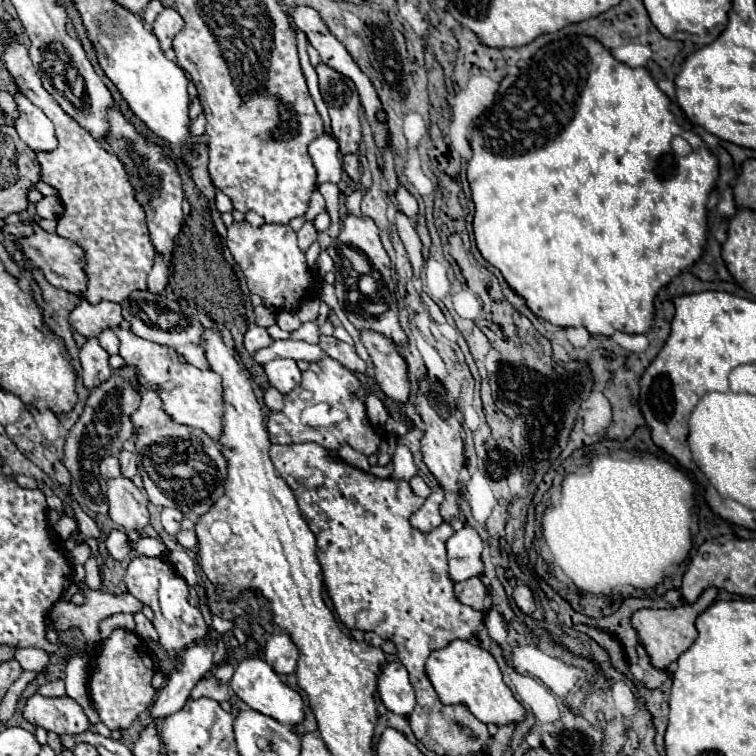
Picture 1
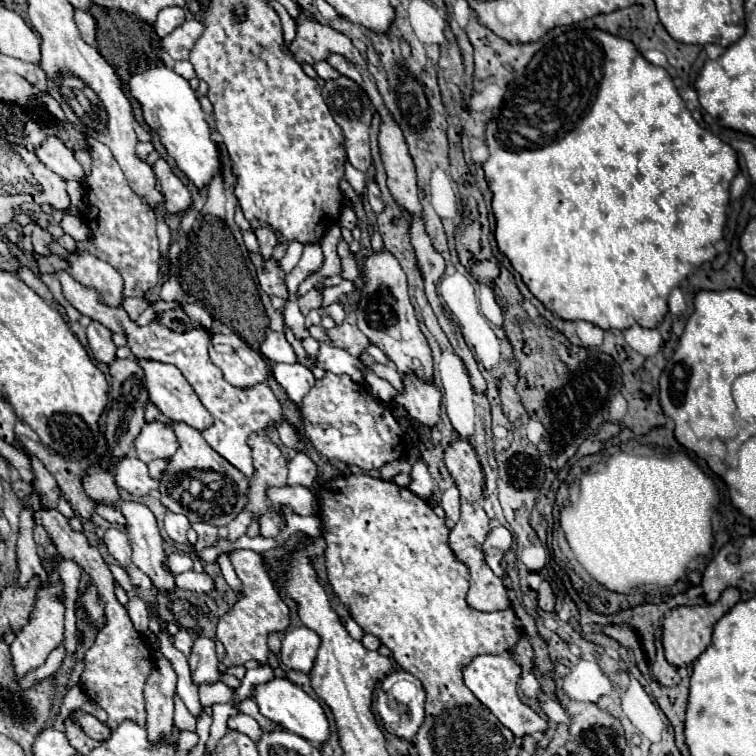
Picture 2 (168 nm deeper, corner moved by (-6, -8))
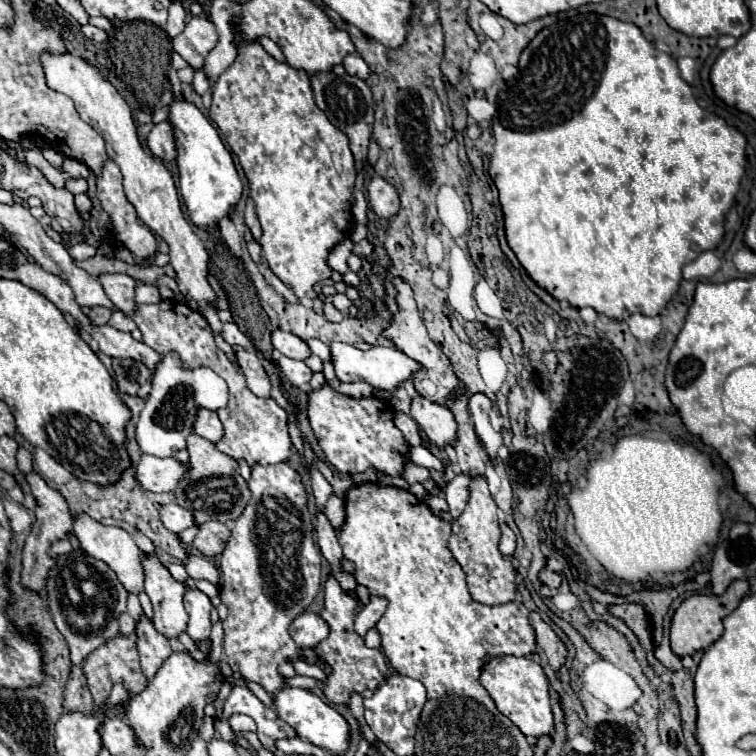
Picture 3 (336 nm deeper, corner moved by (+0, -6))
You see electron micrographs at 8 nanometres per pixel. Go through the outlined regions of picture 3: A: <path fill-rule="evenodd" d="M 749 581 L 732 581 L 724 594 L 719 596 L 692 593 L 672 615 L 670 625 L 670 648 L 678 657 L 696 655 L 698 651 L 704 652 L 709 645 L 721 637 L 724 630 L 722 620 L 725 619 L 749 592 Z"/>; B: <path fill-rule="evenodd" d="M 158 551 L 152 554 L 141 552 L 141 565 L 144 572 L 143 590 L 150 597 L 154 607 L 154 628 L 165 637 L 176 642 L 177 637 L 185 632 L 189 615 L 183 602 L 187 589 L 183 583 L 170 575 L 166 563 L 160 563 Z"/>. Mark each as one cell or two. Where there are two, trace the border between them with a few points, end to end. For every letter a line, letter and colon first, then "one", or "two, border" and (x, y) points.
A: one
B: one

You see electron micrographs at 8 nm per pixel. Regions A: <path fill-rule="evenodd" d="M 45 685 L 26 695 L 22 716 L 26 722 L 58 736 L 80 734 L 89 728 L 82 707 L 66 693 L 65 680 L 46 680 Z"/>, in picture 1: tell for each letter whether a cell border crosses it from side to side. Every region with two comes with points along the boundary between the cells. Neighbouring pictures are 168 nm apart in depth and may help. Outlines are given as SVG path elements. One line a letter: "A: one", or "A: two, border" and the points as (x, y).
A: two, border (35, 690), (44, 696), (66, 696)

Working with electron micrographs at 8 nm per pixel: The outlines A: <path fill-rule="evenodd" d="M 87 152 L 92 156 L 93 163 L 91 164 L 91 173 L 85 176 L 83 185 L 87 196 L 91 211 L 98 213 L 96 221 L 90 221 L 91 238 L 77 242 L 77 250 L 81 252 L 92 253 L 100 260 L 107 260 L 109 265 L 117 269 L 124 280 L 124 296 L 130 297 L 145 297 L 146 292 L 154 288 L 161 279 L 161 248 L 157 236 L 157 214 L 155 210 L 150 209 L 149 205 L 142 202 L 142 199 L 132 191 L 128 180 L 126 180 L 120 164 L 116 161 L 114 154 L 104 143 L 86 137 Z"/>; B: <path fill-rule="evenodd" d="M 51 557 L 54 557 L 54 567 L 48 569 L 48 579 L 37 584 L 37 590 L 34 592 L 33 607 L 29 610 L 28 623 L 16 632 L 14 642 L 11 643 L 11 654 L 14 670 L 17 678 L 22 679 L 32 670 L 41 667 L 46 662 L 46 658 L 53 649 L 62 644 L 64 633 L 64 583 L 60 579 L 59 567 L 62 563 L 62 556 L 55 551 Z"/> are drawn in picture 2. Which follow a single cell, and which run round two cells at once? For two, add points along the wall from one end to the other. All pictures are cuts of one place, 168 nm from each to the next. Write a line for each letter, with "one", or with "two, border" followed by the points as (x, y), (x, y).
A: one
B: one

